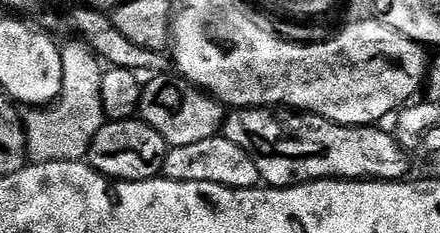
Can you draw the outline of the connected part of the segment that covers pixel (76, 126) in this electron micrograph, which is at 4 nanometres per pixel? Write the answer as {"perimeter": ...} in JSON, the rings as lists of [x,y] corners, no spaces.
{"perimeter":[[[73,41],[60,50],[63,85],[57,104],[48,109],[33,107],[21,117],[26,135],[27,156],[36,164],[82,160],[91,148],[97,131],[104,125],[101,107],[101,79],[104,68],[98,57],[84,44]]]}

